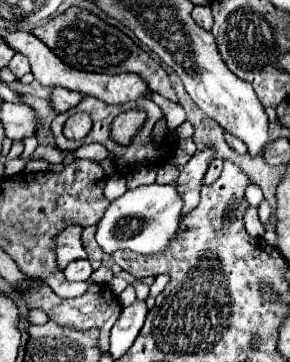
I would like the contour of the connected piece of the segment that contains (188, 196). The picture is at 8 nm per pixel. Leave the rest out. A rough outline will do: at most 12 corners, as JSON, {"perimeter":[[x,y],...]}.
{"perimeter":[[213,151],[195,153],[175,183],[181,215],[199,205],[199,191]]}

